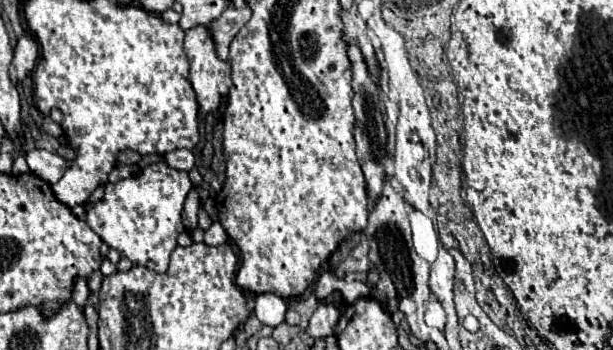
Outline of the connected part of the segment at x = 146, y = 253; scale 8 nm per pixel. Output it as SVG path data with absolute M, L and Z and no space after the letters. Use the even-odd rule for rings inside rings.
M155 163L141 171L137 177L119 183L107 183L105 197L87 209L87 225L123 257L137 265L165 273L171 251L177 247L177 237L185 231L181 223L183 203L193 189L187 171L171 169L167 163Z

